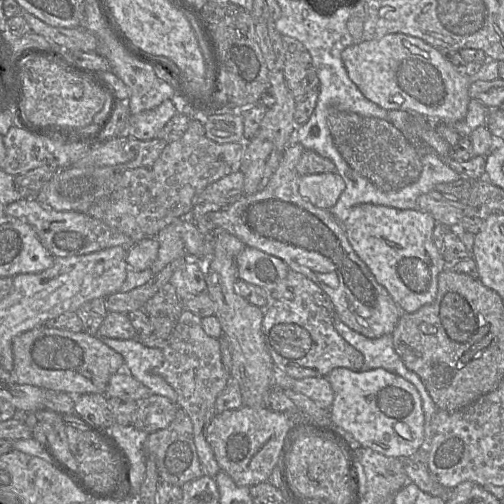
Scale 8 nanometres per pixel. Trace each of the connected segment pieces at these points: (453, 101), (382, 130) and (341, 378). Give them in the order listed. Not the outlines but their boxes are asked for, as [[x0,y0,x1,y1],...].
[[341,33,503,124],[327,108,422,192],[327,368,425,459]]

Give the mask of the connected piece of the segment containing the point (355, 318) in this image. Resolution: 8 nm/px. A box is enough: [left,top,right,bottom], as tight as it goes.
[211,136,402,338]

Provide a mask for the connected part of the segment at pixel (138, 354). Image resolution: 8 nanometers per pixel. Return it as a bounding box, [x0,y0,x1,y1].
[98,337,177,402]

